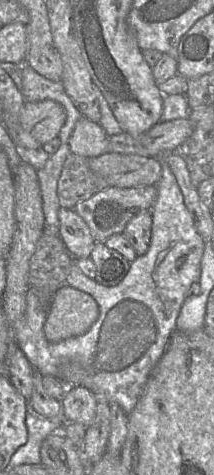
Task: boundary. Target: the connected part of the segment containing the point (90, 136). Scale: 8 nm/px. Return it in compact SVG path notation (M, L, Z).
M79 118L69 139L69 147L72 153L93 158L109 152L108 135L99 123Z

